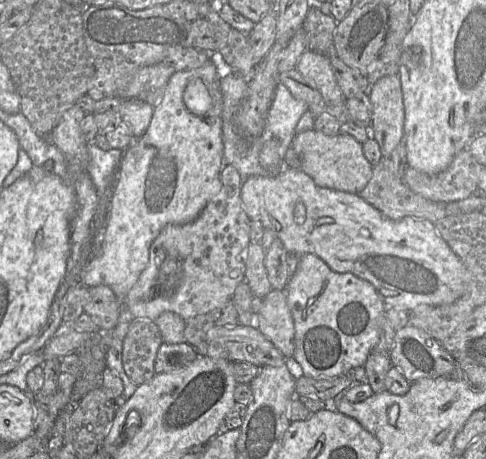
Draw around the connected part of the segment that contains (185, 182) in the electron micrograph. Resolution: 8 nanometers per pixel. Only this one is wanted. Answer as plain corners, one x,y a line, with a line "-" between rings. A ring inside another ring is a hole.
211,54
210,59
201,67
191,70
178,71
174,73
169,79
162,99
158,104
154,106
153,115
147,130
124,151
118,170
114,177
112,198
106,223
103,226
99,227
95,235
94,238
95,253
93,253
92,257
85,264
85,267
81,273
81,284
87,287
106,285
114,292
117,298
123,301
127,293
137,282
141,273
146,269
147,265
149,264
151,244
158,237
162,229
170,224
187,224
194,221
199,216
201,211
204,209
210,198
220,190
221,188
220,174
221,170
224,167
222,117
221,117
223,98
219,88
219,83
216,81
216,77
220,77
222,72
221,68
222,66
220,65
219,61
217,59
213,59
-
196,78
201,79
203,81
211,97
210,106
207,109
207,111
204,112
203,114
195,114
192,111
190,111
186,106
186,103
184,102
183,98
187,84
192,79

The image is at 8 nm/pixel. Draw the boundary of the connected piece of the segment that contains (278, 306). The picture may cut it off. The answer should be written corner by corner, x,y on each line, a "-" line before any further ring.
272,289
263,298
262,307
255,319
257,329
287,359
286,364
292,367
294,377
297,379
304,376
301,375
301,369
293,357
295,330
285,291

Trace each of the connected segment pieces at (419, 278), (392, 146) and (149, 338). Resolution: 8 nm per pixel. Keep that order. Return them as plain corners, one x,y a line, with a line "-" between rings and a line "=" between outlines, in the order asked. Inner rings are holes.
286,166
275,175
248,177
241,187
241,202
244,211
251,221
259,221
265,229
270,229
279,239
289,254
301,256
313,254
323,260
328,267
337,273
352,273
361,279
369,281
377,290
387,308
400,308
411,312
419,305
440,306
451,304
465,292
469,282
469,274
459,257
452,251
446,241
437,233
435,223
425,218
407,216
399,220
385,217
375,207
361,198
358,194
348,193
335,189
323,188
315,184
313,179
297,167
=
399,75
380,78
368,94
373,105
371,136
377,141
382,156
390,158
403,139
404,104
=
134,319
123,340
123,368
130,380
139,386
155,374
157,352
163,343
154,321

